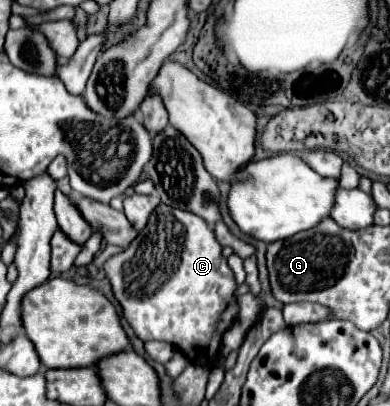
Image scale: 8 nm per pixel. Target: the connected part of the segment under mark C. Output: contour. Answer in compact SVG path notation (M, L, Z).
M159 205L151 213L149 223L141 231L141 235L137 235L127 249L109 257L103 269L111 281L113 295L123 309L125 321L131 325L131 329L141 341L155 339L171 343L193 365L201 365L207 369L217 367L223 335L239 317L235 295L237 283L233 279L233 271L227 265L227 259L221 255L221 245L215 239L213 229L201 217L177 207Z

